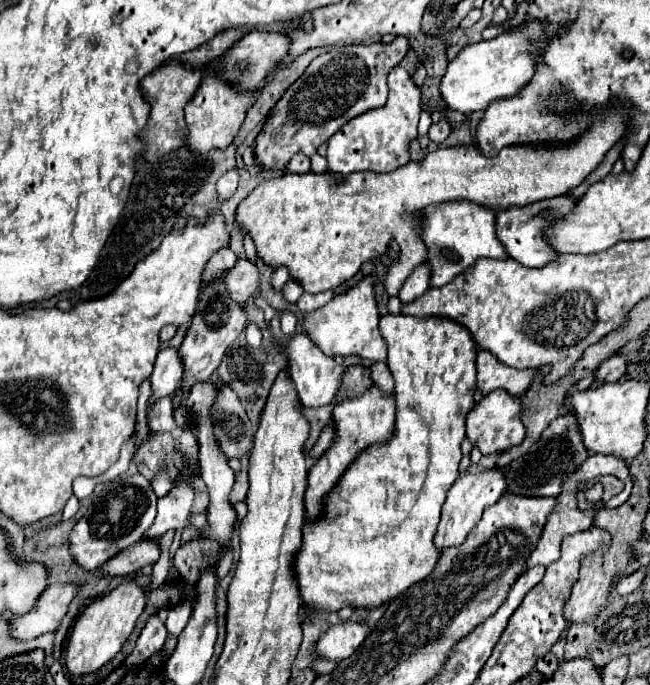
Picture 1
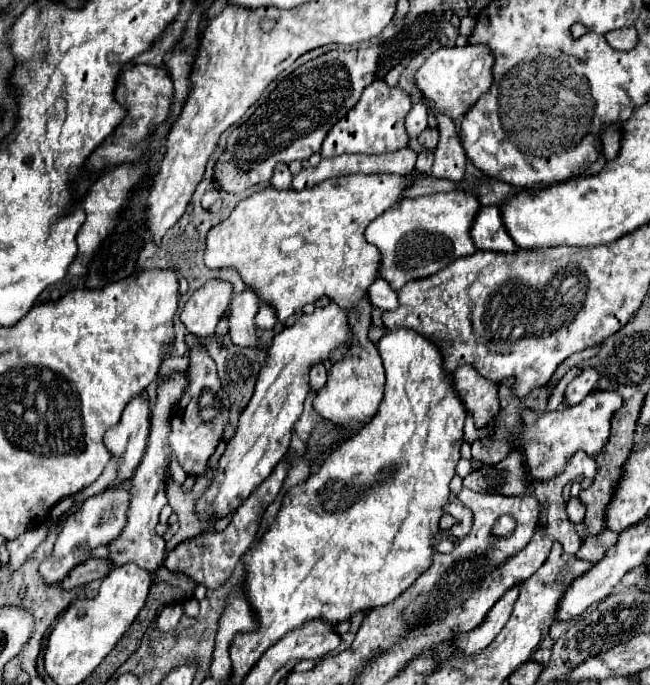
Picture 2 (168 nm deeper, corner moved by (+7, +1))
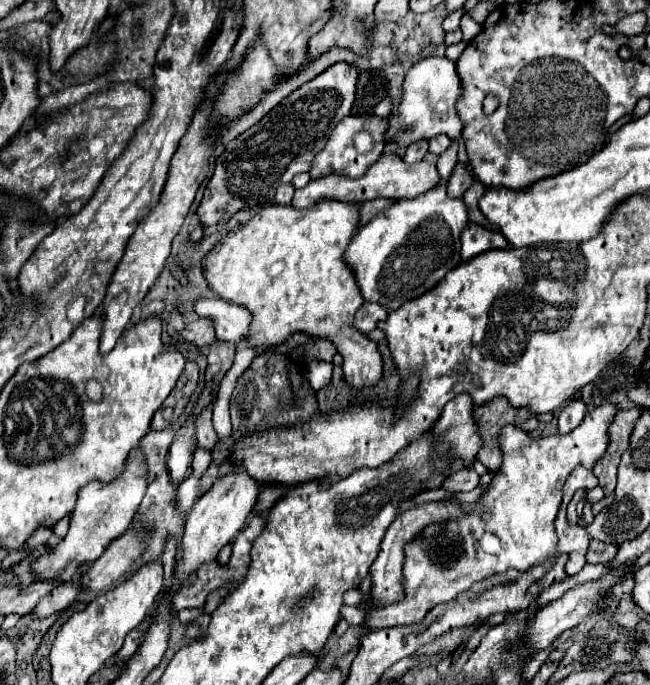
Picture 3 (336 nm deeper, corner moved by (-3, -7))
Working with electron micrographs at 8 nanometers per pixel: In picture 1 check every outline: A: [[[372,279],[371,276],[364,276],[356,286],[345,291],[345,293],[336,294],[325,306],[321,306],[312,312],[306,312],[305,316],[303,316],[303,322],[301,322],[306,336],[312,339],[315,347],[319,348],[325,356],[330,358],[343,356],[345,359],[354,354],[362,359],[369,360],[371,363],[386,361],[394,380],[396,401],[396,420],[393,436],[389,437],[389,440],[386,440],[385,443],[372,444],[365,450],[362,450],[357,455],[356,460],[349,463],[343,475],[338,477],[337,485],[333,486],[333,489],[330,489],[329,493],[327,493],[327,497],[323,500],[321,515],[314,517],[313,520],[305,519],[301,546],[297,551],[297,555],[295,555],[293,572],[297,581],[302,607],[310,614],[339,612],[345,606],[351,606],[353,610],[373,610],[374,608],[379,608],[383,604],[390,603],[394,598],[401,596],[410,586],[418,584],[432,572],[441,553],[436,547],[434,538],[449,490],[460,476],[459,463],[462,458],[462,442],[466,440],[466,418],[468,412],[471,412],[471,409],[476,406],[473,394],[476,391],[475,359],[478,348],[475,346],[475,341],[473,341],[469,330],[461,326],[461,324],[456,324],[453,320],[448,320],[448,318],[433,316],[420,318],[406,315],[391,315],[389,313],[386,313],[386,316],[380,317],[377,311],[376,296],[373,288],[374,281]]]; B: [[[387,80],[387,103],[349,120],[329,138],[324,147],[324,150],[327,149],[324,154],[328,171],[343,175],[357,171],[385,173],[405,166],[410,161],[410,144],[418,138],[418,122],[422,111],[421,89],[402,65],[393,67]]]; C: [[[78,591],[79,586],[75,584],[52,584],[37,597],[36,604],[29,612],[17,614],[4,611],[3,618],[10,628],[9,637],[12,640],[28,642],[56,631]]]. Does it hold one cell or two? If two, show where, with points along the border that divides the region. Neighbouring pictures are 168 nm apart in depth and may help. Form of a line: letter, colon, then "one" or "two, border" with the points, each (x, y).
A: two, border (380, 317), (377, 327), (386, 346), (386, 360)
B: one
C: one

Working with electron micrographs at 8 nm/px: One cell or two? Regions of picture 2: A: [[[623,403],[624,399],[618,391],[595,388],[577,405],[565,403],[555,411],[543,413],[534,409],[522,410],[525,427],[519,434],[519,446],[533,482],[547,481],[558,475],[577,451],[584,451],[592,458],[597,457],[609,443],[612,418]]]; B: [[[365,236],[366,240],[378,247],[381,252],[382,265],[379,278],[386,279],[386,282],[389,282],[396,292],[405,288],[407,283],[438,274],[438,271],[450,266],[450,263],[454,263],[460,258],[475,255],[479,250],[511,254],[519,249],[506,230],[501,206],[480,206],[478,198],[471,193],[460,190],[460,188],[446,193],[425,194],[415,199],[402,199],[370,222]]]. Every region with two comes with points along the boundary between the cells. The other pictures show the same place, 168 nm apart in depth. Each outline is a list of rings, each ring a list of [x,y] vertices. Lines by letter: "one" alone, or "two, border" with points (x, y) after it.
A: one
B: two, border (481, 206), (477, 210), (471, 230), (473, 242), (479, 249)

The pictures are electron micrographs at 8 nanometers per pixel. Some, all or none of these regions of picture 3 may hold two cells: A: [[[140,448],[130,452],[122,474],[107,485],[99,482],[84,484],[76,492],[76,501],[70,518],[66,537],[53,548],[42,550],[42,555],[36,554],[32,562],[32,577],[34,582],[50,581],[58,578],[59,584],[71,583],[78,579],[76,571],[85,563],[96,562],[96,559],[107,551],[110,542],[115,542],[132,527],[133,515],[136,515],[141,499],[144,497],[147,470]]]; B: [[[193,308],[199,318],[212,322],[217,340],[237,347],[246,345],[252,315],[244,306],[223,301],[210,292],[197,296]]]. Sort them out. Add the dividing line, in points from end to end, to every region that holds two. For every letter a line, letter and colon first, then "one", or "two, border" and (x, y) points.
A: one
B: one

